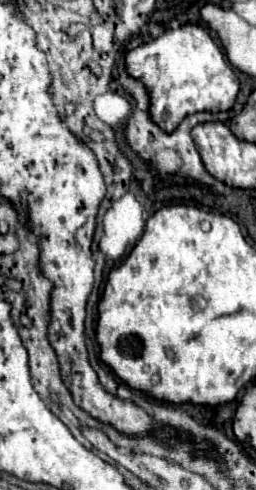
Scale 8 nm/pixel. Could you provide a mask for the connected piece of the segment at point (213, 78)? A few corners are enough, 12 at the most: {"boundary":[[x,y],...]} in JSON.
{"boundary":[[198,24],[130,50],[152,120],[230,110],[230,62]]}

